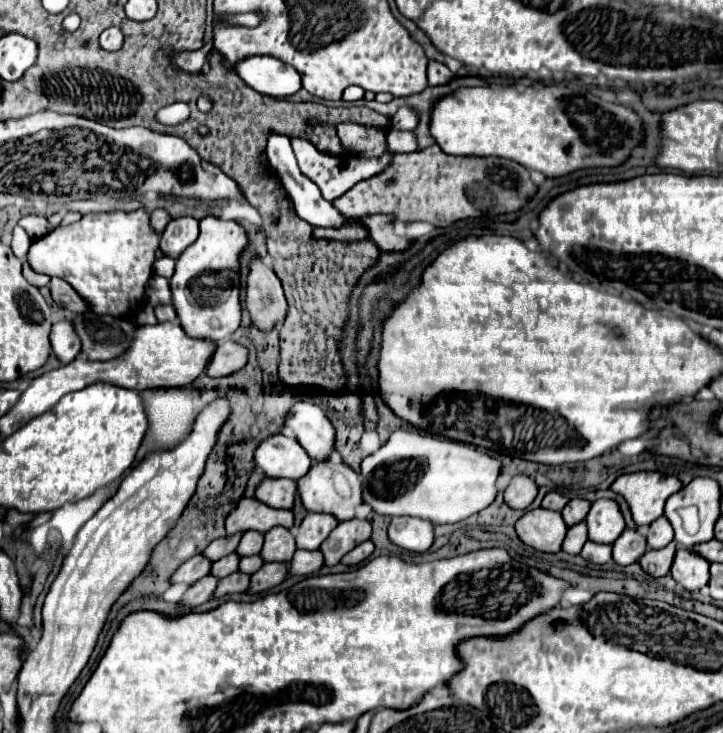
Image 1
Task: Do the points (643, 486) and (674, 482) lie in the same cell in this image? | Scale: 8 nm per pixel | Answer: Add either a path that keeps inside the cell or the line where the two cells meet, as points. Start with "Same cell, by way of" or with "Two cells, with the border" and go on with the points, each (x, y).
Same cell, by way of (642, 488)

